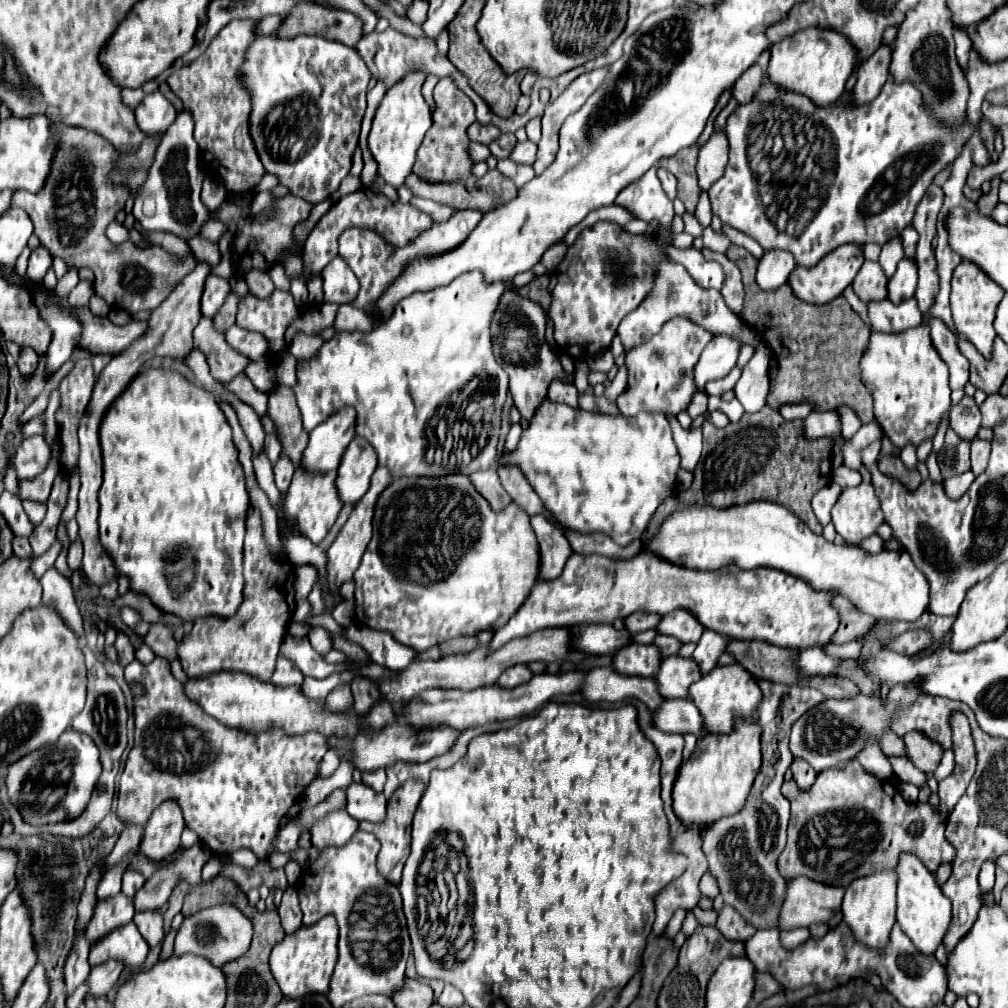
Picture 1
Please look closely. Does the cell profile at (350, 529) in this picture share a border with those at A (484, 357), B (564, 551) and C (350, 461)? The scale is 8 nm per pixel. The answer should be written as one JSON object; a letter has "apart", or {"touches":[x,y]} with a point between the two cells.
{"A":{"touches":[388,470]},"B":"apart","C":{"touches":[368,487]}}

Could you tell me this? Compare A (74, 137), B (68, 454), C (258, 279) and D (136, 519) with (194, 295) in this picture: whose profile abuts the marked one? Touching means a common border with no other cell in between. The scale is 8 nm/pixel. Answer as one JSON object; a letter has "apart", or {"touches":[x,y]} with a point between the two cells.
{"A":{"touches":[174,287]},"B":{"touches":[80,421]},"C":"apart","D":{"touches":[102,545]}}

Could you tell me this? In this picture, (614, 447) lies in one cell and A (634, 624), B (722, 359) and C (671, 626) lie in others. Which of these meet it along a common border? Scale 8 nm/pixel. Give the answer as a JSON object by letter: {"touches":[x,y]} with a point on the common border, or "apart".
{"A":"apart","B":"apart","C":"apart"}

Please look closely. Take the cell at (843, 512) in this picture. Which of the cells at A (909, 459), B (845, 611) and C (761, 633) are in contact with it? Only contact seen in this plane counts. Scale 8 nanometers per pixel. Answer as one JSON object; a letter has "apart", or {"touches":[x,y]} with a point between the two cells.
{"A":"apart","B":"apart","C":"apart"}

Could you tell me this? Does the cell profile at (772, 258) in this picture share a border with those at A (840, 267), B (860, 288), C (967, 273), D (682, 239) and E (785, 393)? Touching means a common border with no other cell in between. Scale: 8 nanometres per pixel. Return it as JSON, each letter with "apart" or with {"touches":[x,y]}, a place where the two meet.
{"A":{"touches":[790,273]},"B":"apart","C":"apart","D":"apart","E":{"touches":[760,286]}}

